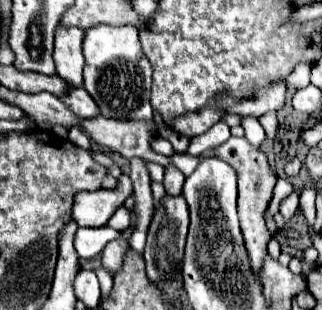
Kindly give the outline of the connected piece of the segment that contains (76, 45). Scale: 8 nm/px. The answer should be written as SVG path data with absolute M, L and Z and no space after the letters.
M57 26L55 30L55 66L57 74L67 80L73 88L83 86L83 30Z

